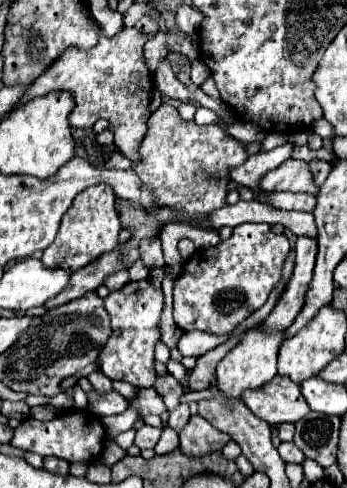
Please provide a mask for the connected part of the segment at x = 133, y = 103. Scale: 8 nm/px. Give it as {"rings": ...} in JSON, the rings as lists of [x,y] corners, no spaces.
{"rings":[[[96,23],[96,27],[98,27],[100,39],[98,39],[98,43],[96,43],[94,47],[90,47],[90,49],[80,49],[80,47],[70,47],[70,49],[66,49],[66,51],[58,57],[58,61],[54,61],[54,63],[48,67],[48,71],[46,71],[44,75],[40,75],[38,81],[32,83],[30,91],[28,91],[16,105],[26,103],[26,101],[32,99],[32,97],[46,95],[46,93],[50,93],[50,91],[54,91],[54,89],[68,89],[68,91],[72,91],[74,97],[76,97],[76,107],[74,107],[74,111],[72,111],[70,117],[68,117],[68,119],[70,119],[70,125],[72,125],[72,127],[80,127],[80,129],[92,129],[98,119],[106,119],[106,121],[110,123],[108,129],[114,133],[114,143],[116,143],[116,147],[118,147],[130,161],[134,161],[134,159],[138,159],[138,157],[136,157],[136,149],[138,149],[142,137],[146,135],[146,121],[148,121],[148,117],[150,117],[150,97],[152,97],[154,83],[152,83],[152,71],[150,71],[148,65],[146,65],[144,45],[146,45],[146,41],[152,39],[152,35],[140,33],[140,31],[136,31],[134,27],[122,27],[120,33],[116,33],[114,37],[108,37],[108,35],[104,33],[104,29],[102,29],[98,23]]]}

